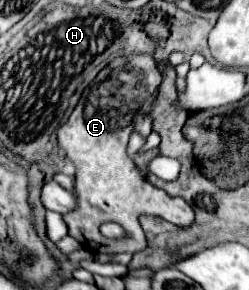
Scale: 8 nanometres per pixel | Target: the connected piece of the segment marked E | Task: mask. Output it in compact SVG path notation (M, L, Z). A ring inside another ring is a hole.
M134 56L134 60L128 64L124 64L122 58L116 58L84 90L68 122L58 130L58 144L62 146L66 156L76 164L74 192L78 196L78 208L74 212L64 214L64 220L68 224L68 234L74 236L90 252L94 252L94 246L98 252L104 254L136 254L144 250L148 246L148 240L138 222L142 214L166 218L168 222L180 228L190 228L196 220L194 208L184 198L174 198L164 190L152 186L142 176L132 158L126 154L130 134L134 132L134 116L136 112L148 112L148 106L154 104L154 96L158 94L160 82L160 68L150 56ZM142 58L148 62L142 62ZM104 222L118 222L130 234L130 238L104 238L100 234L100 224Z

